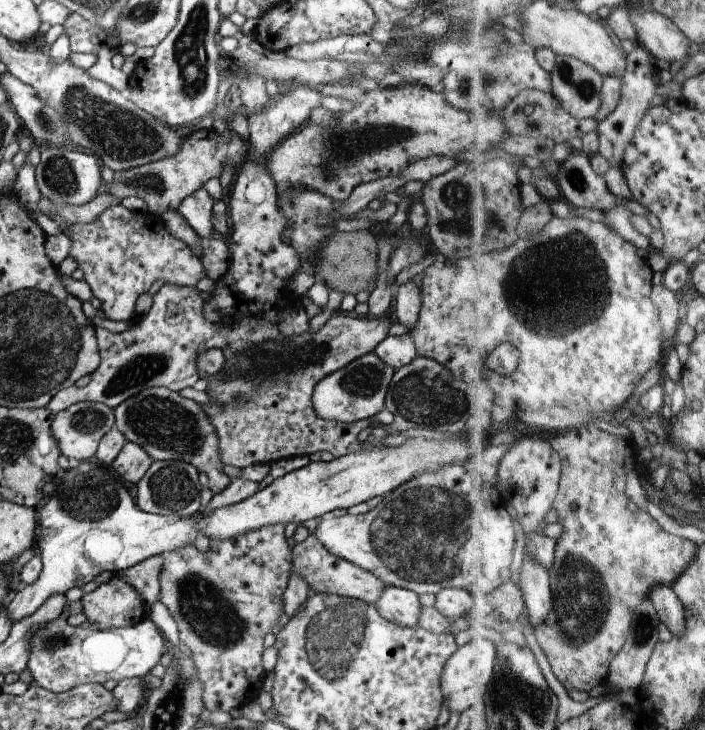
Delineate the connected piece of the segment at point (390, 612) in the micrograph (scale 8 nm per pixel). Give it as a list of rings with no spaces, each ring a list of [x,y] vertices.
[[[385,585],[380,598],[374,602],[378,616],[399,626],[418,625],[418,616],[422,606],[418,594],[401,587]]]

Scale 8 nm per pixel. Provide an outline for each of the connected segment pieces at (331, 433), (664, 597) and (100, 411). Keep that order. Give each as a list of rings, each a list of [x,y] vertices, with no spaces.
[[[338,311],[332,315],[324,326],[313,334],[304,331],[295,336],[279,334],[275,340],[267,340],[264,344],[264,360],[256,356],[256,348],[249,345],[244,350],[234,353],[234,361],[225,360],[226,378],[242,378],[240,382],[210,382],[204,390],[210,397],[206,404],[200,404],[204,414],[216,430],[218,444],[216,450],[220,462],[226,466],[245,468],[256,464],[272,464],[278,460],[311,455],[318,451],[328,451],[335,458],[359,452],[365,429],[371,425],[371,419],[363,419],[352,423],[337,422],[318,417],[312,405],[314,386],[340,368],[347,366],[356,358],[372,353],[376,346],[388,335],[391,322],[388,318],[370,315],[358,316],[353,313]]]
[[[662,584],[652,590],[650,596],[658,608],[663,623],[672,628],[675,635],[684,635],[688,626],[686,603],[672,585]]]
[[[78,402],[70,408],[55,414],[51,432],[56,440],[59,453],[73,463],[94,459],[102,436],[115,427],[114,409],[102,403]]]

